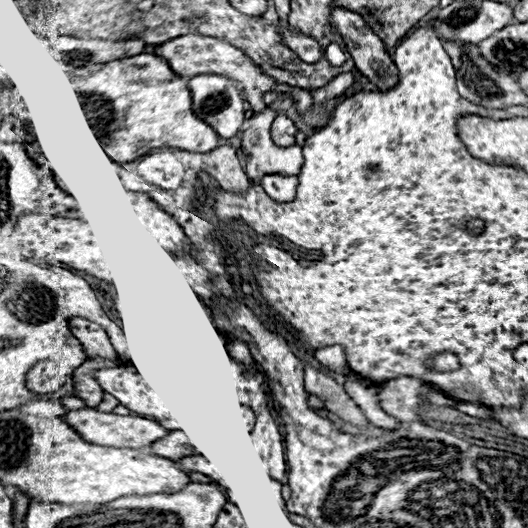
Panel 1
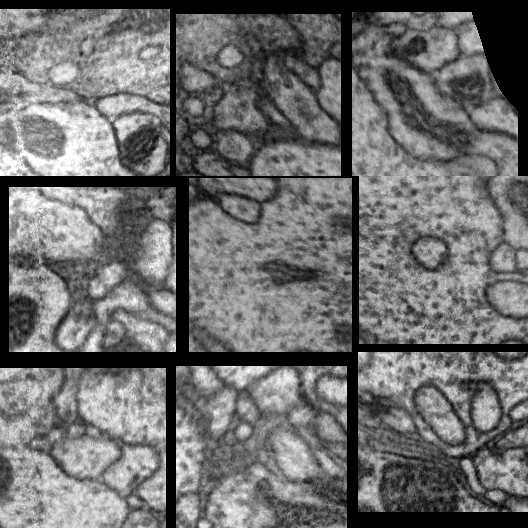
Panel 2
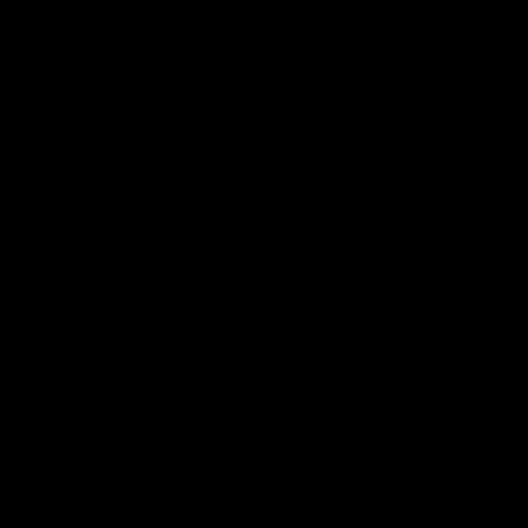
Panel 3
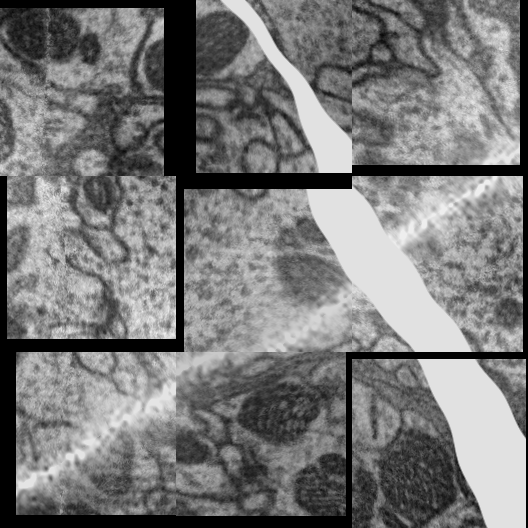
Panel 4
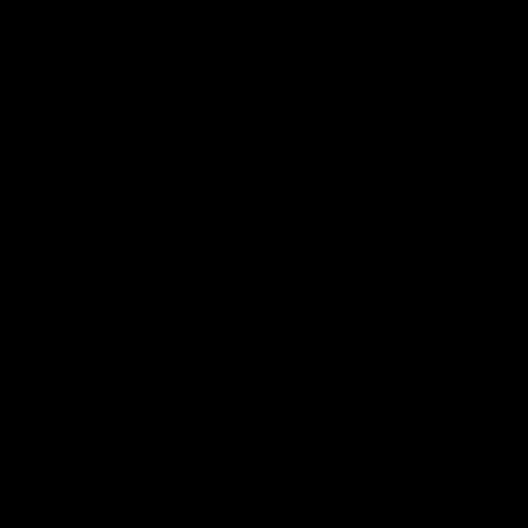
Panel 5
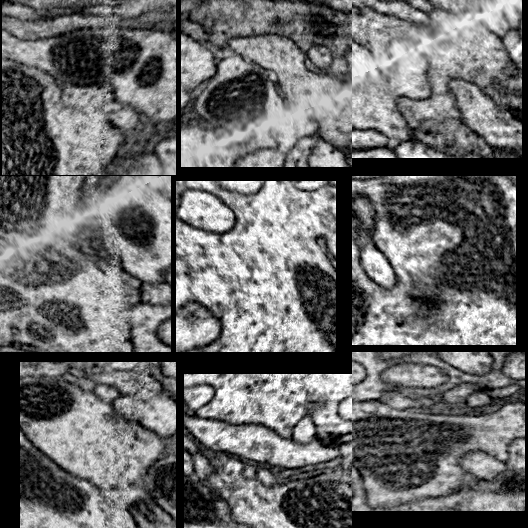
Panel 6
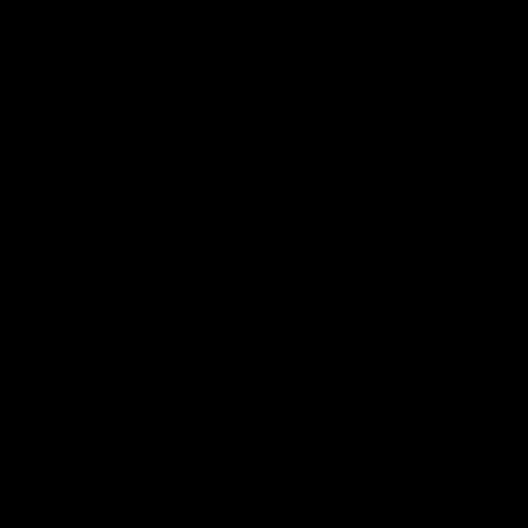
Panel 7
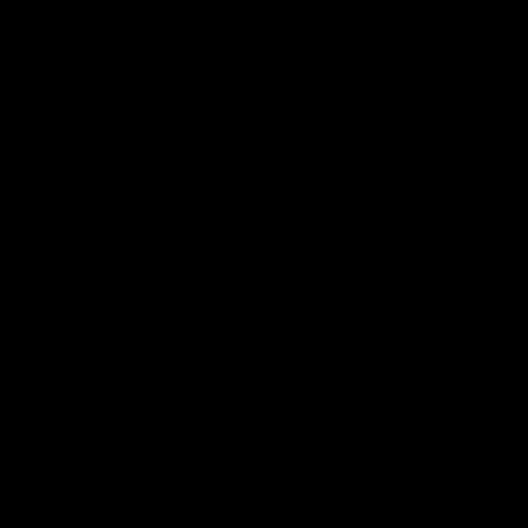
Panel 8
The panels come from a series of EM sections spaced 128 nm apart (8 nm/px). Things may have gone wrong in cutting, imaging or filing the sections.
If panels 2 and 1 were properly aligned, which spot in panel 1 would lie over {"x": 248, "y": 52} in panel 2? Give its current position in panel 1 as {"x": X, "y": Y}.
{"x": 349, "y": 23}

